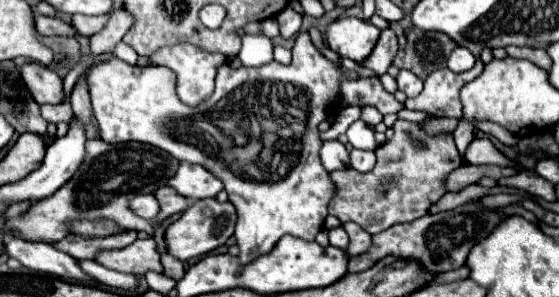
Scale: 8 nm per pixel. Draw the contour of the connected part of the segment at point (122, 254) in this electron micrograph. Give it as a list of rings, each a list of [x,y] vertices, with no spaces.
[[[153,238],[147,240],[135,240],[129,248],[103,252],[97,256],[97,262],[105,268],[117,270],[117,272],[133,272],[133,274],[145,274],[147,270],[163,272],[157,244]]]

